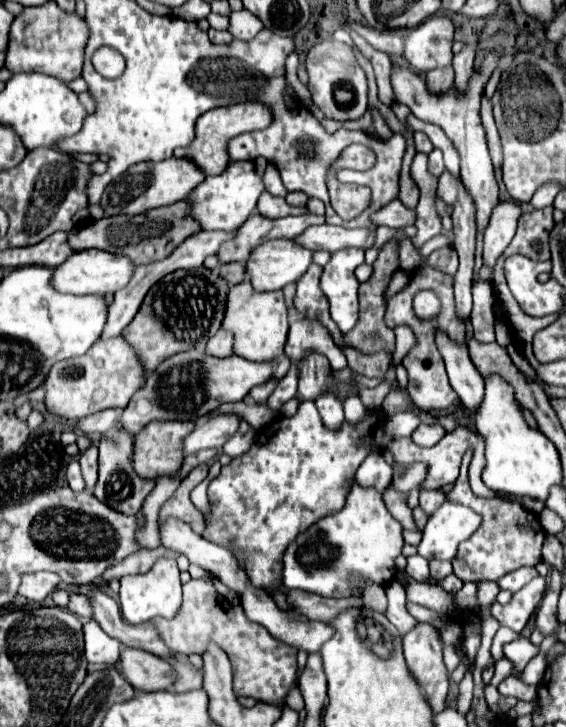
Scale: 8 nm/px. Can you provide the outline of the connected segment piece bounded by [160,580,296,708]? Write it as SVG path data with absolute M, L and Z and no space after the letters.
M190 580L182 586L184 602L174 620L162 624L162 638L178 654L202 654L208 642L218 644L230 658L234 668L234 692L252 696L264 704L286 706L288 692L296 686L296 648L290 648L272 638L264 626L246 618L242 606L232 606L218 598L218 592L208 580Z

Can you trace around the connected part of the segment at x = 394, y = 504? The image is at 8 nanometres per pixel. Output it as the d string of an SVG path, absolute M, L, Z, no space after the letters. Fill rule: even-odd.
M393 485L384 491L383 500L386 508L400 520L400 524L402 524L404 528L416 530L414 520L412 520L412 510L408 508L404 496L400 496L400 492L397 492Z

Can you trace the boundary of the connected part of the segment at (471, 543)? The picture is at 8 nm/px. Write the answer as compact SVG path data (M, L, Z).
M468 448L468 452L464 454L462 466L460 466L460 476L454 484L454 490L446 492L446 500L464 504L464 506L472 508L474 512L478 512L482 516L482 524L468 540L459 545L458 554L452 560L454 574L462 582L484 582L484 580L498 582L502 576L506 576L512 570L518 570L524 566L534 568L536 564L542 562L540 548L542 548L542 542L546 536L546 532L538 520L538 514L528 512L520 504L510 504L510 502L500 500L500 498L476 496L468 484L470 460L472 460L472 448Z

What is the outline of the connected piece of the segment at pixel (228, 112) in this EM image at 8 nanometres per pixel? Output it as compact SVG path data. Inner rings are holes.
M246 100L246 102L238 102L238 104L232 104L232 106L224 106L224 108L214 108L214 110L208 110L206 114L202 114L196 122L196 138L194 142L188 146L188 148L176 148L174 150L174 156L186 156L186 158L192 158L206 174L220 174L224 172L224 168L228 168L230 164L230 156L228 156L228 146L226 142L232 140L234 136L238 134L244 134L244 132L252 132L252 130L264 130L272 124L274 120L274 112L268 104L262 104L262 102L252 102L252 100Z

